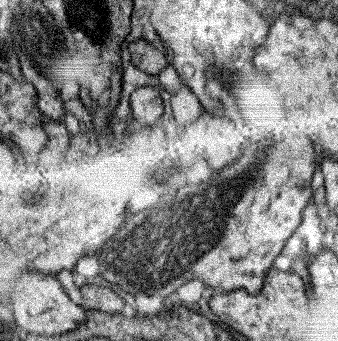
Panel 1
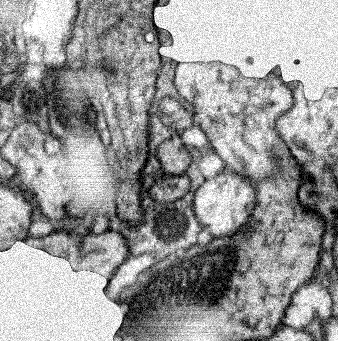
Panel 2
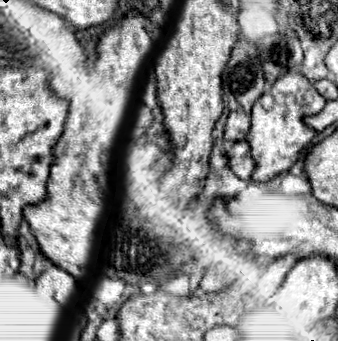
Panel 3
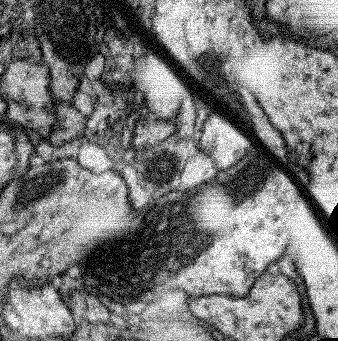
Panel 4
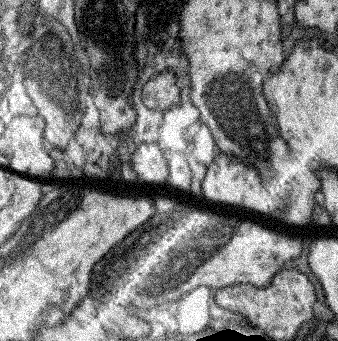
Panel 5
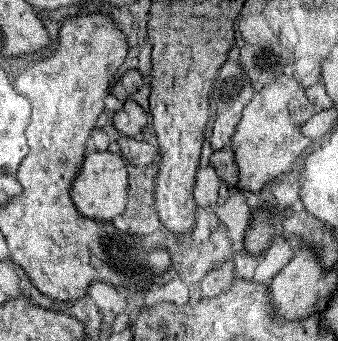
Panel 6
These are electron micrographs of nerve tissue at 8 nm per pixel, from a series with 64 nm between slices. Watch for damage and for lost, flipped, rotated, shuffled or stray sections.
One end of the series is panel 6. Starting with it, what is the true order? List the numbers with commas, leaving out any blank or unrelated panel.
6, 3, 2, 1, 4, 5

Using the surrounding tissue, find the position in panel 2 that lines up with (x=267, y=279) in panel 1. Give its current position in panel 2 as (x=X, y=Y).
(x=272, y=336)

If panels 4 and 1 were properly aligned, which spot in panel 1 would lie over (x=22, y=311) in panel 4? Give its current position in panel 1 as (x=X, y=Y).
(x=38, y=317)

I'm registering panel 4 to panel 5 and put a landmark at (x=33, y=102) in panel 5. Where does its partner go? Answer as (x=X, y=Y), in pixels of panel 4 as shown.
(x=37, y=45)

